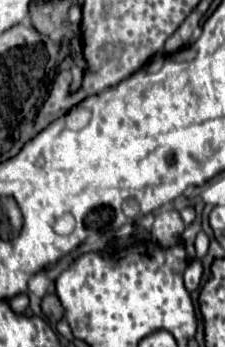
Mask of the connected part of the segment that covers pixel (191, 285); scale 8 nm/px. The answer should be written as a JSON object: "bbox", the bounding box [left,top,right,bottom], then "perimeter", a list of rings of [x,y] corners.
{"bbox":[185,260,203,292],"perimeter":[[[193,260],[193,262],[187,266],[187,272],[185,272],[185,288],[187,288],[187,292],[193,292],[193,290],[199,288],[201,274],[203,274],[201,262],[199,262],[199,260]]]}

